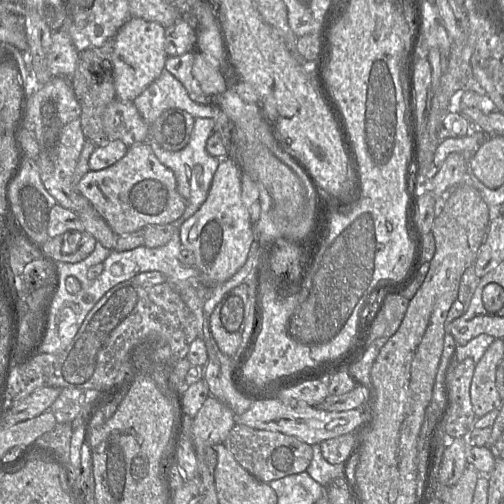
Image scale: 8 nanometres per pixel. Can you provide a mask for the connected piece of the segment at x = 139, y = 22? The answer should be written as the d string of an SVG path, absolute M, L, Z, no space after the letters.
M131 17L114 37L111 67L105 74L113 81L116 99L133 102L165 69L168 58L165 52L166 28L153 21Z

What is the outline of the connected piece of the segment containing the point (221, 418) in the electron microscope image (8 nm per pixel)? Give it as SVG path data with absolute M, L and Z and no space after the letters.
M214 396L205 399L193 417L192 443L195 446L213 446L223 443L236 423L233 411Z

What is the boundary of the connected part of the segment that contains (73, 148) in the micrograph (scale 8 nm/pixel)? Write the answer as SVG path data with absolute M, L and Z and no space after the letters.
M53 77L46 84L35 86L29 94L25 127L36 136L39 145L36 163L40 177L56 202L75 213L92 206L88 199L72 188L72 177L86 138L81 127L81 107L69 78Z

